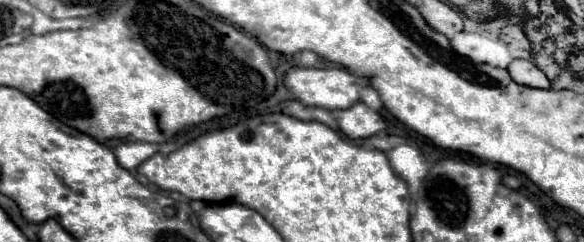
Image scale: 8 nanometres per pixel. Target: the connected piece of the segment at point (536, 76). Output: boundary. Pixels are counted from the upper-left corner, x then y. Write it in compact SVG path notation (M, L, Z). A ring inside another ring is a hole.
M515 59L509 65L509 75L511 79L515 79L515 83L519 85L527 85L527 87L539 87L539 89L549 89L549 79L545 77L545 73L531 61L525 59Z

